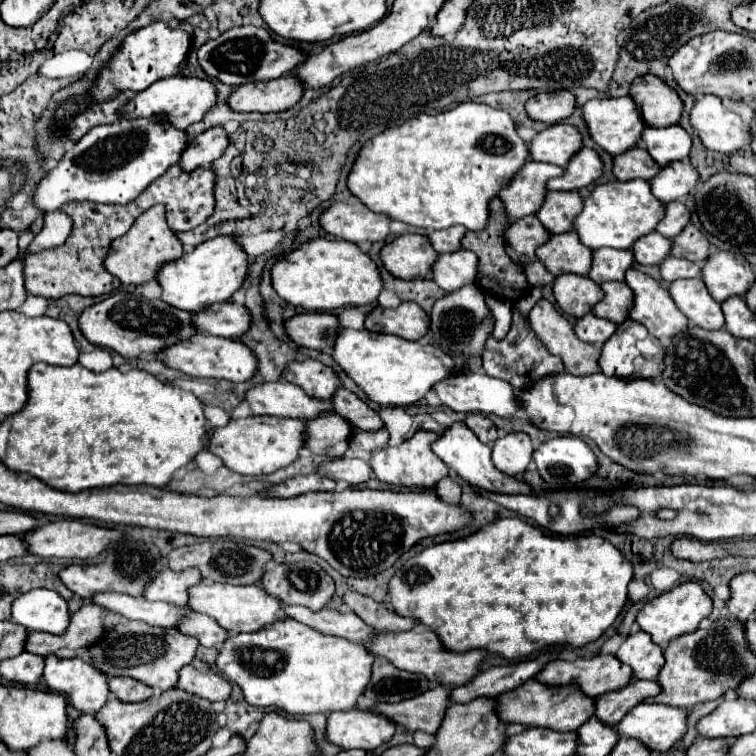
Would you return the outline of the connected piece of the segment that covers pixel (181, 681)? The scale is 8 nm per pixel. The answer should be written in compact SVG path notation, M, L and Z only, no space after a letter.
M192 660L180 670L176 688L206 698L210 702L226 700L230 696L230 682L226 682L226 678L222 678L220 674L212 672L210 666L200 660Z

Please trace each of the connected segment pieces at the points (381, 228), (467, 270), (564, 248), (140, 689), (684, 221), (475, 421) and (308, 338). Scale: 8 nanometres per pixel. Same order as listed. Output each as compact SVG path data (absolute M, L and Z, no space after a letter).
M336 202L322 214L320 226L348 242L382 242L390 234L390 216L376 214L362 202Z
M458 250L454 254L442 254L432 266L434 282L446 292L456 292L476 280L478 256L470 250Z
M574 230L552 236L546 246L538 248L538 258L542 258L554 276L566 272L586 276L592 268L592 250L580 242Z
M112 678L108 686L110 692L122 702L144 702L152 696L152 688L134 678Z
M682 202L666 204L666 216L658 224L658 232L666 238L676 238L690 224L690 210Z
M468 414L466 424L468 424L468 428L470 428L484 444L492 444L492 442L498 438L496 426L494 426L492 420L490 420L488 416L484 416L484 414Z
M304 312L286 322L288 336L302 348L330 350L340 330L338 316L330 312Z

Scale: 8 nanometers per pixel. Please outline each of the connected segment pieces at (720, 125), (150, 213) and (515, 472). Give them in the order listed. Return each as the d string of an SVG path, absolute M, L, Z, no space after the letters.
M718 96L696 100L690 122L700 132L704 146L720 154L734 154L752 142L750 126L736 112L728 110Z
M154 204L142 216L136 218L136 222L132 224L130 232L126 232L124 236L120 236L120 238L116 238L112 242L104 266L106 266L106 270L110 274L120 278L122 284L138 286L138 284L156 280L158 270L164 264L178 260L180 256L182 256L182 244L176 240L176 234L166 224L164 206L162 204Z
M512 432L492 444L494 466L508 476L522 476L532 460L532 442L524 432Z

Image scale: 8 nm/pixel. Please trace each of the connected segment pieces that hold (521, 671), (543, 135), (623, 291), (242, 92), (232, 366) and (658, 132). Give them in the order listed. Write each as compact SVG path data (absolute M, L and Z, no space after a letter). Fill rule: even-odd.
M540 654L534 660L524 660L524 662L508 664L508 666L480 670L468 684L454 688L450 692L450 700L462 704L474 698L496 698L498 694L514 690L522 686L526 680L534 678L538 670L552 658L556 658L556 654Z
M562 122L542 130L528 146L534 160L554 160L552 164L568 166L570 158L582 148L582 134L578 128Z
M604 282L602 290L606 292L606 296L594 306L592 312L616 324L628 320L628 312L634 304L634 292L630 290L630 286L626 282Z
M292 74L268 80L236 86L230 96L230 106L238 112L282 112L296 106L306 86Z
M198 334L192 340L178 342L176 346L166 348L164 354L166 354L166 364L170 368L176 368L176 370L182 370L184 374L200 376L200 378L222 378L230 382L248 382L254 378L258 370L258 358L248 346L244 346L244 342L210 336L210 334Z
M648 126L642 136L642 146L652 154L656 162L660 162L660 166L668 166L670 162L682 162L690 156L692 136L682 126Z

